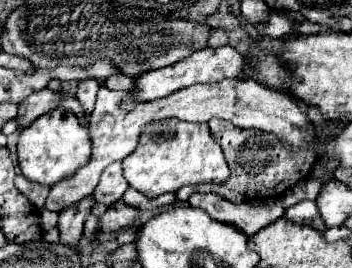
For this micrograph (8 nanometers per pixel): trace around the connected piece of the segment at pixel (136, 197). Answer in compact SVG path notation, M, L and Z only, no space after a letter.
M128 187L126 193L122 195L122 201L124 201L126 205L130 205L130 207L136 207L136 209L146 211L146 209L160 209L160 207L164 207L164 205L168 205L168 203L174 203L176 197L174 197L174 195L160 195L160 197L156 197L156 199L148 199L148 197L144 197L140 191L134 191L132 187Z

